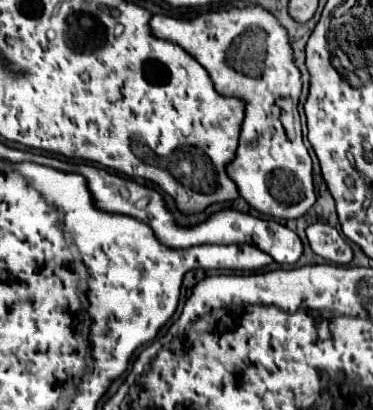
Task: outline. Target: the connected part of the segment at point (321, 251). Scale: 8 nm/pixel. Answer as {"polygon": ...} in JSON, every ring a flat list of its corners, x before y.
{"polygon":[[316,223,306,229,306,235,308,235,310,247,316,255,320,255,336,265,348,265,352,261,354,253,352,253,350,243,334,227]]}

